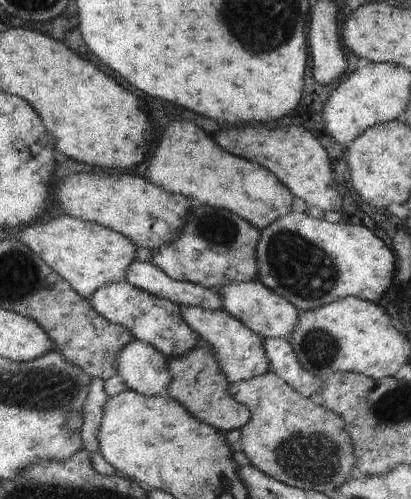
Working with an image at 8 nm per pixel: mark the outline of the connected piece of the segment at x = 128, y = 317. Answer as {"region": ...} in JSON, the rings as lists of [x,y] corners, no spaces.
{"region":[[[127,281],[103,284],[89,301],[97,314],[109,322],[125,326],[135,336],[135,339],[150,344],[155,350],[162,352],[165,357],[181,356],[193,350],[199,342],[199,334],[193,332],[183,320],[180,305],[139,290]]]}

